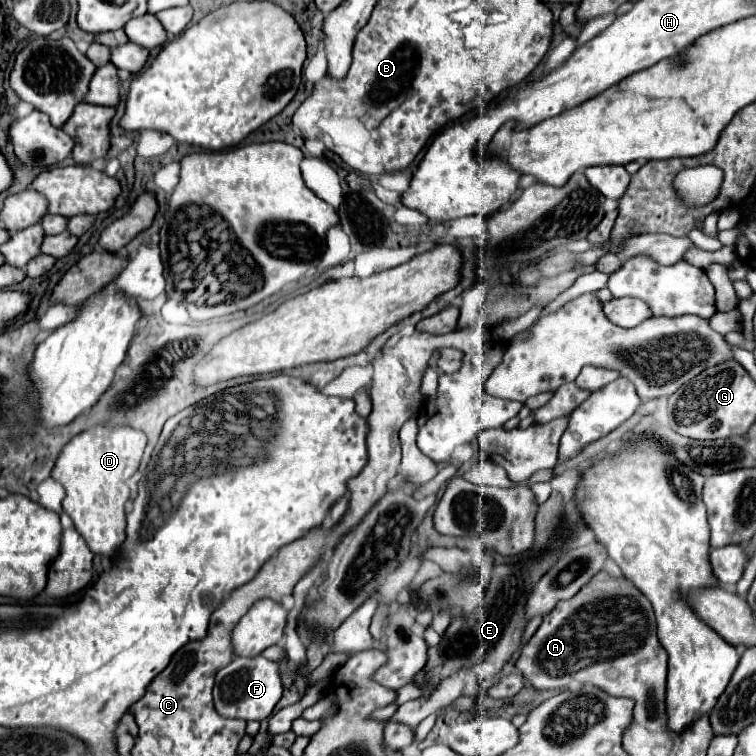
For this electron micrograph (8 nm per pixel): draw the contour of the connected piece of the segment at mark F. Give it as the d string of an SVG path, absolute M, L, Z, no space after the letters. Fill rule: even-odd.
M263 655L257 657L235 657L231 665L223 667L215 677L213 687L213 701L215 709L225 717L235 717L243 721L263 721L267 719L275 705L283 695L283 683L279 677L279 669L275 661L265 659Z

